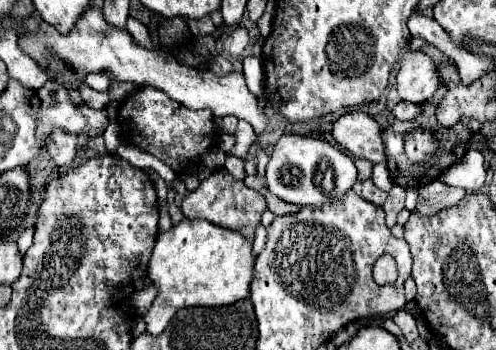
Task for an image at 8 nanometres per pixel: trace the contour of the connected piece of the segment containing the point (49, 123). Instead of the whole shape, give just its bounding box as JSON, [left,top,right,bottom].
[38,80,86,140]

